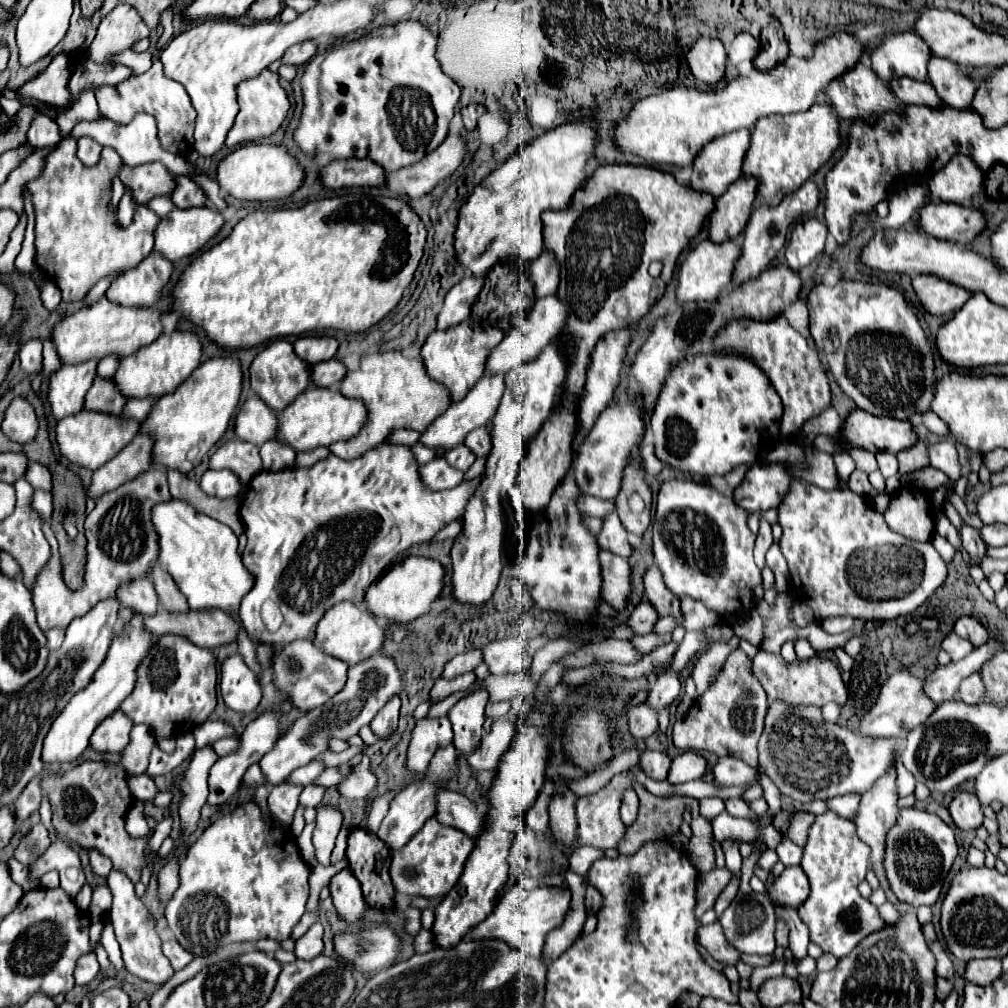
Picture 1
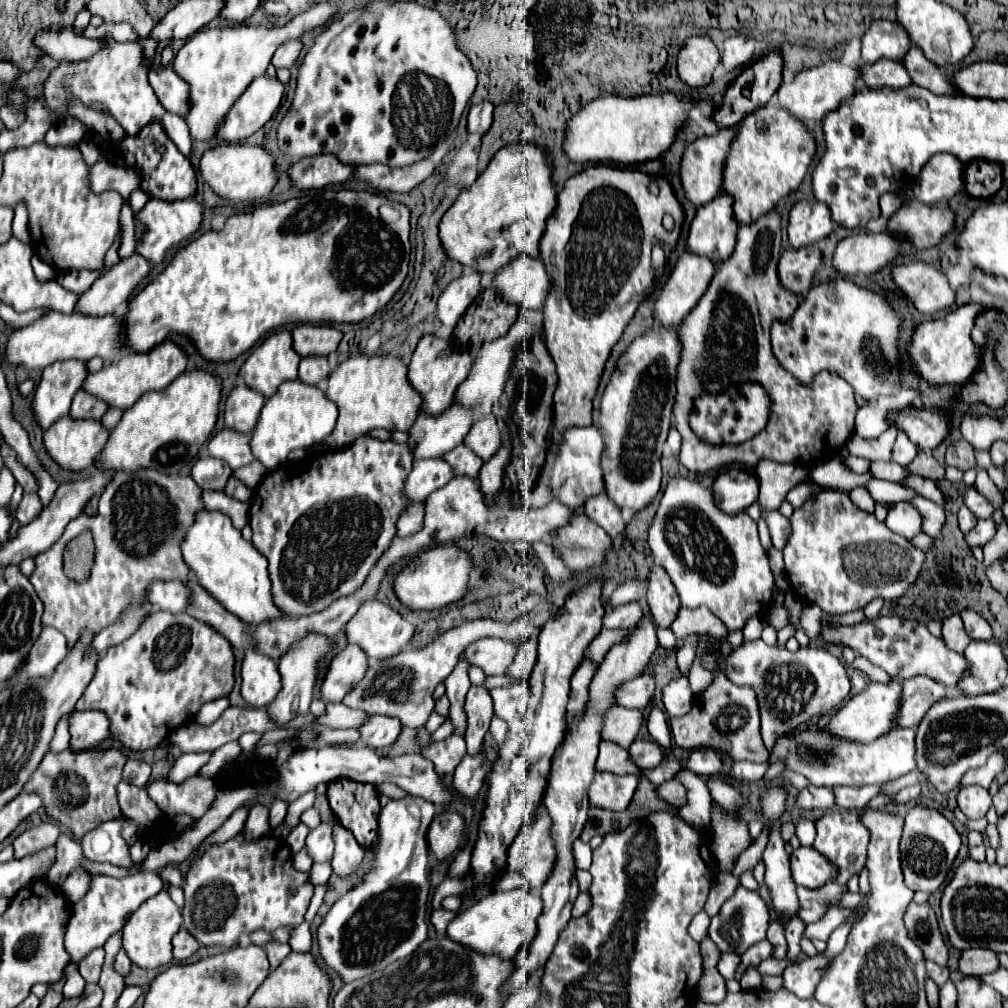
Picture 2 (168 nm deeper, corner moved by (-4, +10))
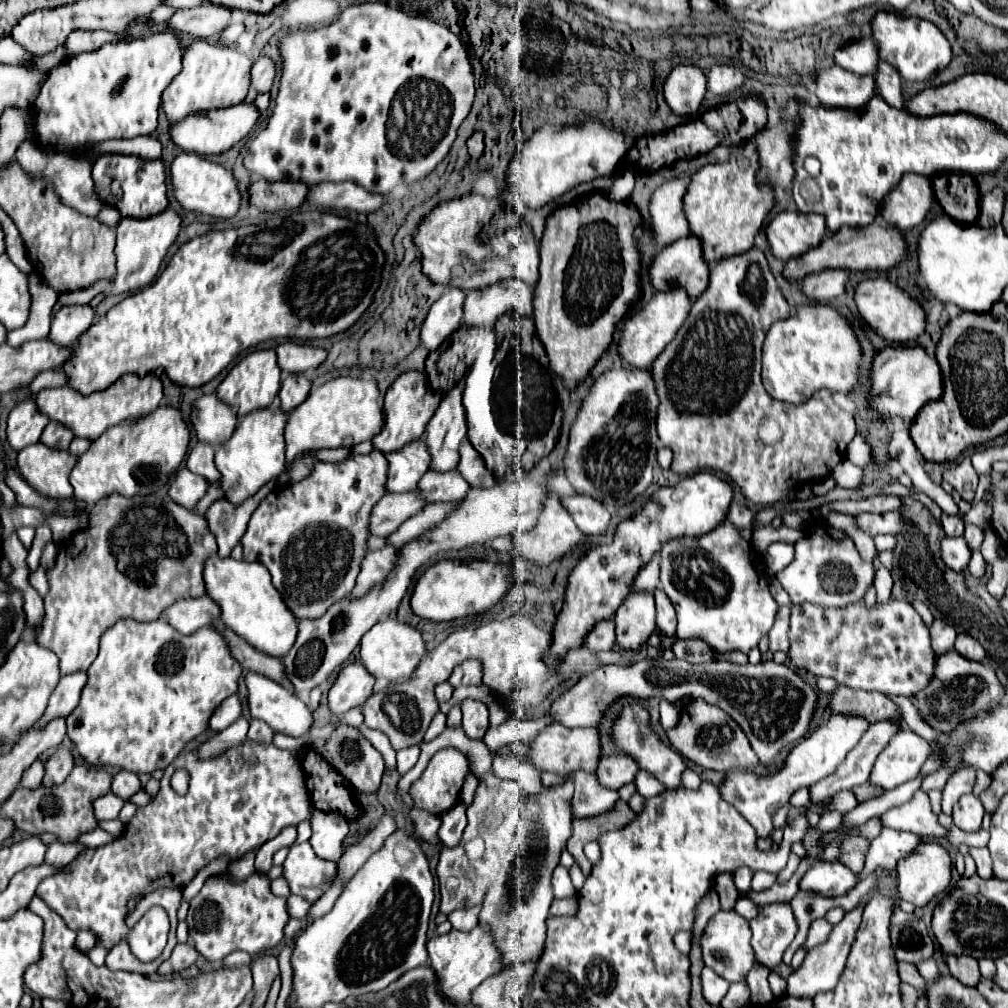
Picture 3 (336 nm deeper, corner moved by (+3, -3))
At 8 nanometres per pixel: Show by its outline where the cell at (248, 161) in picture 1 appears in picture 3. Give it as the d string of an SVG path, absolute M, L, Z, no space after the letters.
M181 152L173 164L171 164L171 184L173 194L181 202L185 210L209 214L215 218L231 218L239 212L241 206L241 192L237 186L237 178L231 170L225 170L223 166L209 162L205 158L199 158L197 154Z

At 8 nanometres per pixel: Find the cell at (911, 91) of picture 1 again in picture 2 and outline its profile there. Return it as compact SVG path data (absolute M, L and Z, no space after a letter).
M880 59L872 65L862 65L858 69L860 69L860 79L866 83L866 87L872 87L872 89L878 89L878 87L898 89L900 85L910 85L910 77L904 65L898 61Z

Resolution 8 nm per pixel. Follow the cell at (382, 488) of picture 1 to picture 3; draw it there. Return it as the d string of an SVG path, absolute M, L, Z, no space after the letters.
M373 450L371 454L353 454L339 464L319 462L301 482L287 484L267 494L253 512L247 532L241 538L243 558L247 562L259 562L269 570L273 586L279 590L283 602L295 618L321 618L329 606L353 590L355 578L361 570L361 560L367 554L367 540L371 536L369 514L375 502L385 496L385 470L389 470L387 466L389 462L379 450Z

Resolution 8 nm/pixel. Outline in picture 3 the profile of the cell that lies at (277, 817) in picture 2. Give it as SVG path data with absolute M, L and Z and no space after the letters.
M259 848L249 850L249 854L245 854L245 858L241 858L241 862L231 862L229 864L229 872L233 878L247 878L249 874L253 874L255 870L255 854Z

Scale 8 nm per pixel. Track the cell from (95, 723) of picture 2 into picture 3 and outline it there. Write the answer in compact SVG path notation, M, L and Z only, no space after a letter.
M57 748L47 760L47 772L43 778L45 786L61 784L73 770L73 754L67 748Z

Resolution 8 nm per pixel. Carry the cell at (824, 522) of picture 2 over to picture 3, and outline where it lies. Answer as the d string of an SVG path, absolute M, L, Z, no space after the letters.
M817 524L795 542L795 560L777 572L777 580L791 596L793 604L811 602L821 608L841 608L865 598L869 586L873 586L875 568L859 556L849 536L829 524Z

